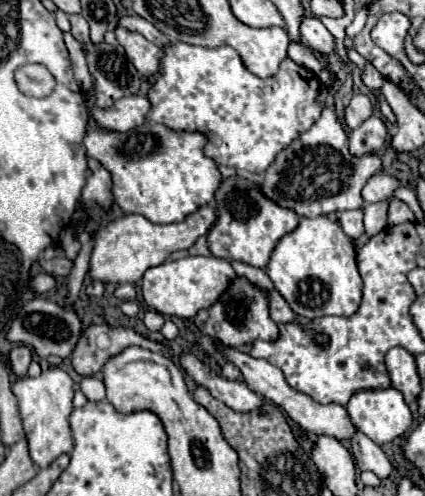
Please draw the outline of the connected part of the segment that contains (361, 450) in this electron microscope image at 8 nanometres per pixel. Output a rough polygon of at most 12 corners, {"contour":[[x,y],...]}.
{"contour":[[363,432],[351,436],[359,470],[381,480],[391,474],[383,448]]}

